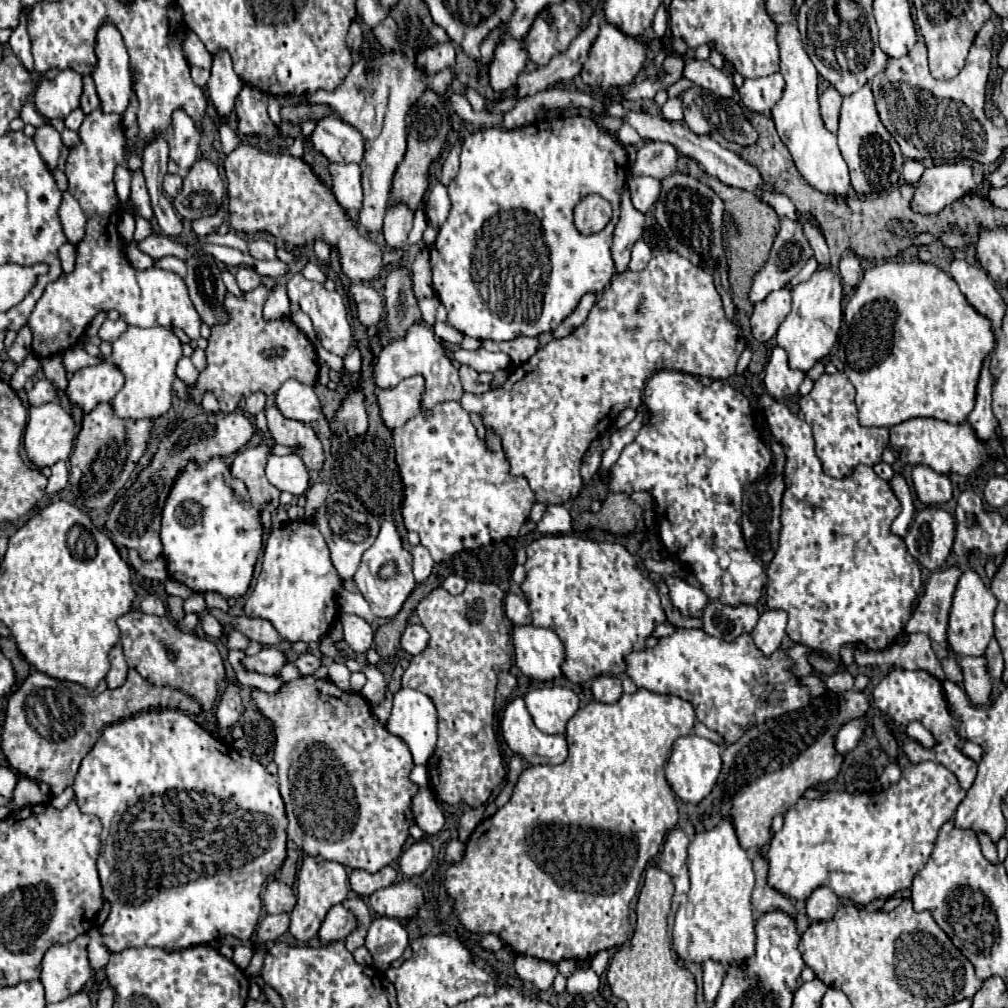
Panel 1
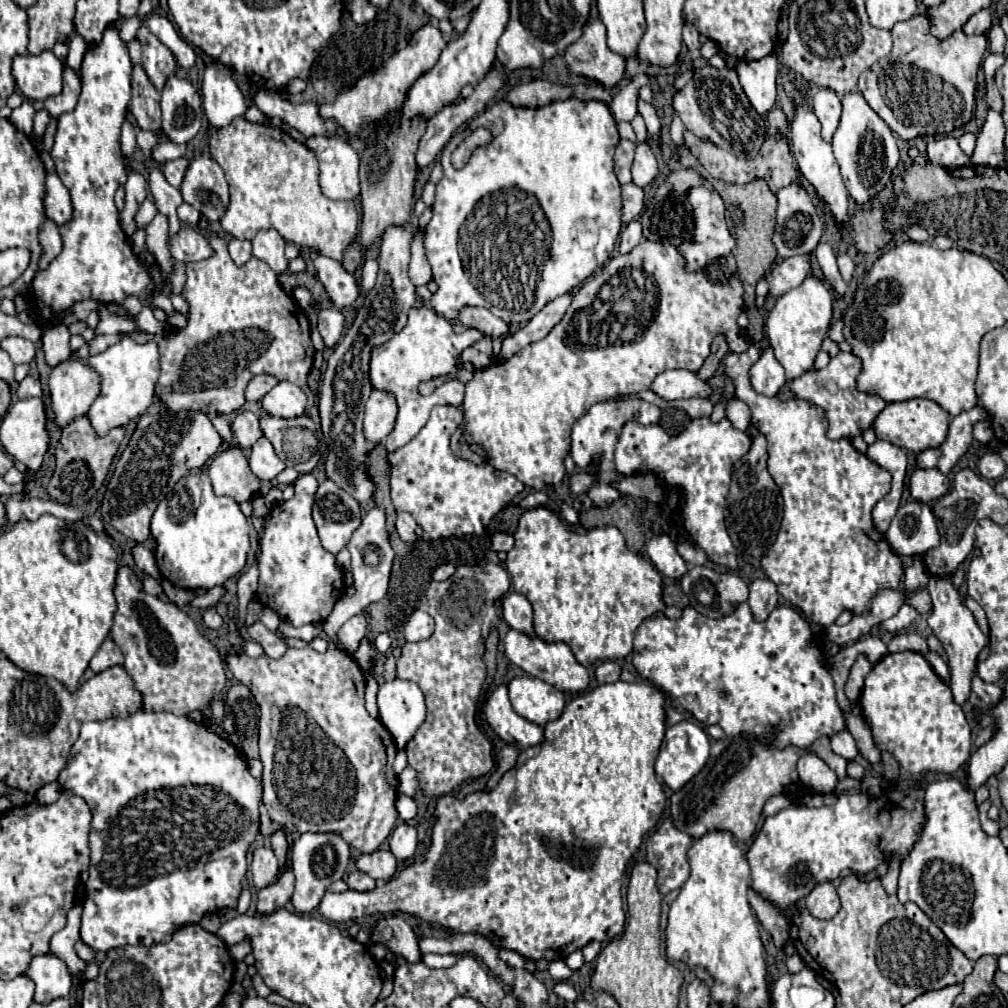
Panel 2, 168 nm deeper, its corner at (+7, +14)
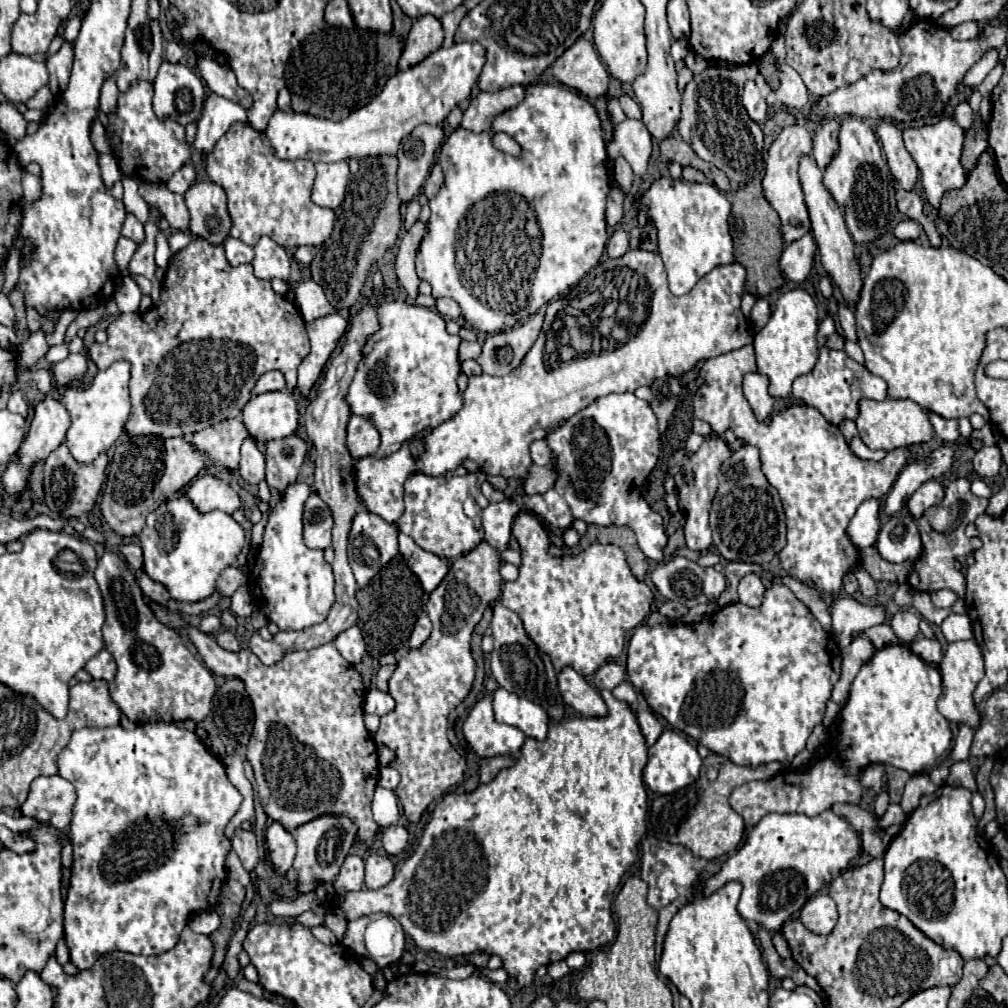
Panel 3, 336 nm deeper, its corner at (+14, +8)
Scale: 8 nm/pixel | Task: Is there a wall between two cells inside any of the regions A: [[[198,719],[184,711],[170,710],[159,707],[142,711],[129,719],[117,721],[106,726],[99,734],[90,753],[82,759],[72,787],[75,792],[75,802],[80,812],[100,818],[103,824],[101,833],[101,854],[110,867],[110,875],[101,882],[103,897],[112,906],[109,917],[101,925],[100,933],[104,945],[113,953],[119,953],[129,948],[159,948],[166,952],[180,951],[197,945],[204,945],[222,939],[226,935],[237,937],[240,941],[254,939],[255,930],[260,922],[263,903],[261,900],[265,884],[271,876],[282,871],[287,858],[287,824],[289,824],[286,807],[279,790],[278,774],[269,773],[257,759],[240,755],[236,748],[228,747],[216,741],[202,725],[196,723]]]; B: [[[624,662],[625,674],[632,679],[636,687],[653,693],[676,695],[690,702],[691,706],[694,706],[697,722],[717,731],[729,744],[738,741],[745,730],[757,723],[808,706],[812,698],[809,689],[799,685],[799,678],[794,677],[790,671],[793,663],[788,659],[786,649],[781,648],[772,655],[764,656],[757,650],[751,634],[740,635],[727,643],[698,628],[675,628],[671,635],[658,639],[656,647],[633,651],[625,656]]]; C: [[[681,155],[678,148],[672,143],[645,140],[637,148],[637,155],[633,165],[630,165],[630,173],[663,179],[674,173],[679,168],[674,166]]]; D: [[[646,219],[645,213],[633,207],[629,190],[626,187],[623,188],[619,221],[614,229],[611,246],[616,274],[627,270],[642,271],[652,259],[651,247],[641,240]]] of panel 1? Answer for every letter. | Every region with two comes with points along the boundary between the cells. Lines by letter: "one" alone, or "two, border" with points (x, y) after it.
A: one
B: one
C: one
D: two, border (640, 240), (630, 249), (628, 269)

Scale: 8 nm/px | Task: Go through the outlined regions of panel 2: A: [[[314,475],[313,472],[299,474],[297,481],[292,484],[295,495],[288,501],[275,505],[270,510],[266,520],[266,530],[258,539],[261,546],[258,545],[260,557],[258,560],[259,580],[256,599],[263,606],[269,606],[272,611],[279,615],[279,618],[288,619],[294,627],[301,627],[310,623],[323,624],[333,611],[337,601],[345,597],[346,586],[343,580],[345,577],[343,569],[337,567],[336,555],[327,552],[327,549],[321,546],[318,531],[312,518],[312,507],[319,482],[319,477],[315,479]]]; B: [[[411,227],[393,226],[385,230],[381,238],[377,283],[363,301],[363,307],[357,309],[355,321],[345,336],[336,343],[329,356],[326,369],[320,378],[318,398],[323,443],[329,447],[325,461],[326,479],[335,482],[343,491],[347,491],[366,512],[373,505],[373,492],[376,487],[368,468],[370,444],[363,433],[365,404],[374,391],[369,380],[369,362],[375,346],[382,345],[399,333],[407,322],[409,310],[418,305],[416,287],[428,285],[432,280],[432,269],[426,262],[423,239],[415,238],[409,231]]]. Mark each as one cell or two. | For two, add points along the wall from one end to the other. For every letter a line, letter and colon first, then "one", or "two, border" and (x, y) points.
A: one
B: two, border (415, 238), (409, 245), (407, 267), (408, 278), (415, 288)

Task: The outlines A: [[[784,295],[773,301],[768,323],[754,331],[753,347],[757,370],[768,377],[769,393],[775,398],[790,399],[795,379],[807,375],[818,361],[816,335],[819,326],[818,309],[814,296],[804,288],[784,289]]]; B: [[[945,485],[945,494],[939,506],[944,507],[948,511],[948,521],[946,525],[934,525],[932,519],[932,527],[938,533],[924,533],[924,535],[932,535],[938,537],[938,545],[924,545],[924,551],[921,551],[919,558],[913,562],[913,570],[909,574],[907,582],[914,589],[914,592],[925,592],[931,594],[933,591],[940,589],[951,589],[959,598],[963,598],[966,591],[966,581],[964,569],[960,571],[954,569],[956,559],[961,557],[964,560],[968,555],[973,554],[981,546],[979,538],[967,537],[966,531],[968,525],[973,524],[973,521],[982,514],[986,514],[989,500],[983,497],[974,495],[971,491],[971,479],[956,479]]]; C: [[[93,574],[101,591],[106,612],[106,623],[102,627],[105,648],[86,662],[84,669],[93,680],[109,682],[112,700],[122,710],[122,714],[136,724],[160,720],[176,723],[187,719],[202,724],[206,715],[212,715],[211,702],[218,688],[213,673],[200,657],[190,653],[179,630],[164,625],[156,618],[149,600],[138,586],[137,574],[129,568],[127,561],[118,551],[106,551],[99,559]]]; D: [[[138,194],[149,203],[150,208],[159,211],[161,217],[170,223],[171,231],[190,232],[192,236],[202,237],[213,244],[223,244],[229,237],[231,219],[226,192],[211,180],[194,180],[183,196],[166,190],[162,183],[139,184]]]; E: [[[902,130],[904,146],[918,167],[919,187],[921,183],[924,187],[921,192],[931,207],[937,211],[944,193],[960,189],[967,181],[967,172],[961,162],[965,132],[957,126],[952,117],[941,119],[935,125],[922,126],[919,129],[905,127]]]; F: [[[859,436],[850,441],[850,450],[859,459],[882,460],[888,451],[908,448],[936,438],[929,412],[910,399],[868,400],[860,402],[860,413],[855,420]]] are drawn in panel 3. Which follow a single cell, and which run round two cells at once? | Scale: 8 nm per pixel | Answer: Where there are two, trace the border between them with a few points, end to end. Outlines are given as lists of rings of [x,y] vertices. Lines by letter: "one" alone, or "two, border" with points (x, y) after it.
A: one
B: one
C: two, border (104, 648), (112, 655), (115, 661), (116, 669), (111, 682)
D: two, border (183, 195), (183, 200), (189, 214), (189, 231)
E: one
F: two, border (859, 435), (859, 438), (870, 448), (882, 449), (886, 452)

